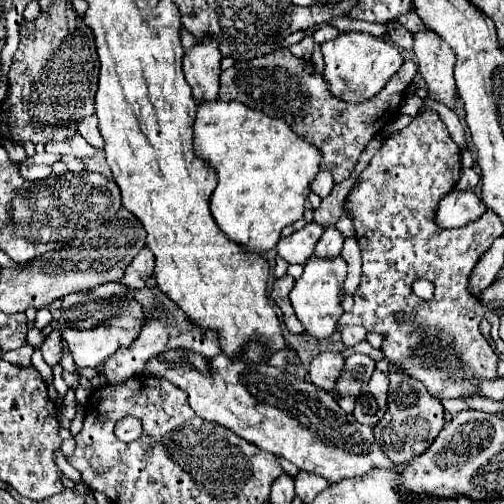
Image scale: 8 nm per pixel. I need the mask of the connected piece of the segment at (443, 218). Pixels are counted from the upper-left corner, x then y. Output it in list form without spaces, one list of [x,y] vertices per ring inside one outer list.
[[[453,188],[441,202],[437,210],[437,222],[445,228],[459,228],[469,222],[479,220],[485,214],[485,204],[471,190]]]

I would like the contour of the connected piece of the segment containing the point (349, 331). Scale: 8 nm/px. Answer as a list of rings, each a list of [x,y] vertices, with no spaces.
[[[347,326],[345,330],[341,330],[341,340],[349,348],[349,346],[355,346],[355,344],[363,342],[365,334],[367,334],[367,330],[361,328],[361,326]]]

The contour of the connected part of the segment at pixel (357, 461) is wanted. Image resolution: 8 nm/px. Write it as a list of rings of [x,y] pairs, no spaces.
[[[157,354],[145,362],[143,374],[169,380],[187,390],[191,408],[203,420],[231,428],[257,448],[281,456],[299,470],[325,478],[329,484],[349,476],[363,476],[375,468],[401,474],[401,468],[375,442],[373,428],[359,424],[353,414],[343,412],[325,390],[267,364],[233,362],[225,354],[205,360],[209,372],[197,370],[189,358],[167,362]]]

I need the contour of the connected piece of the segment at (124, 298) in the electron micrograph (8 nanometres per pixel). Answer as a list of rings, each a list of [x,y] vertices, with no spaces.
[[[109,282],[89,292],[75,292],[75,294],[65,296],[59,326],[69,346],[69,352],[75,358],[75,364],[79,368],[85,368],[85,366],[95,368],[105,358],[115,354],[119,348],[129,346],[137,338],[143,326],[141,304],[133,300],[127,286],[119,282]]]

